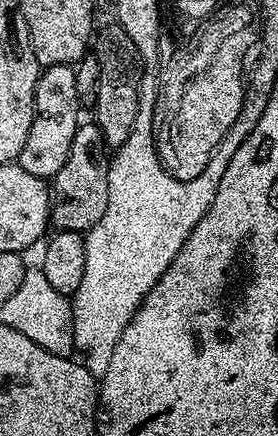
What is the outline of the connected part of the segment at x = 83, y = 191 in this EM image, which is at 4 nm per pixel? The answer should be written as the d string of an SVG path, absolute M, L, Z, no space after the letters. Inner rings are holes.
M83 121L76 128L68 160L64 168L60 168L60 172L56 172L56 176L52 179L52 190L57 197L53 199L50 207L50 220L55 231L90 230L96 224L96 220L104 216L108 208L108 172L112 154L97 121L89 121ZM58 194L62 198L58 198Z

